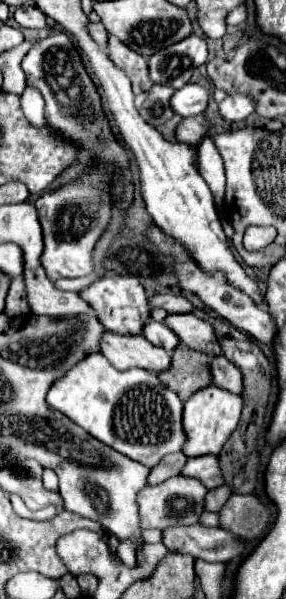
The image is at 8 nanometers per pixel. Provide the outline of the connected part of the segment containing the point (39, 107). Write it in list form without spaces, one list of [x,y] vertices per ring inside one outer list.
[[[27,86],[22,93],[22,109],[24,109],[24,113],[32,125],[44,125],[46,123],[44,107],[46,107],[46,103],[44,103],[44,97],[40,95],[40,91]]]

